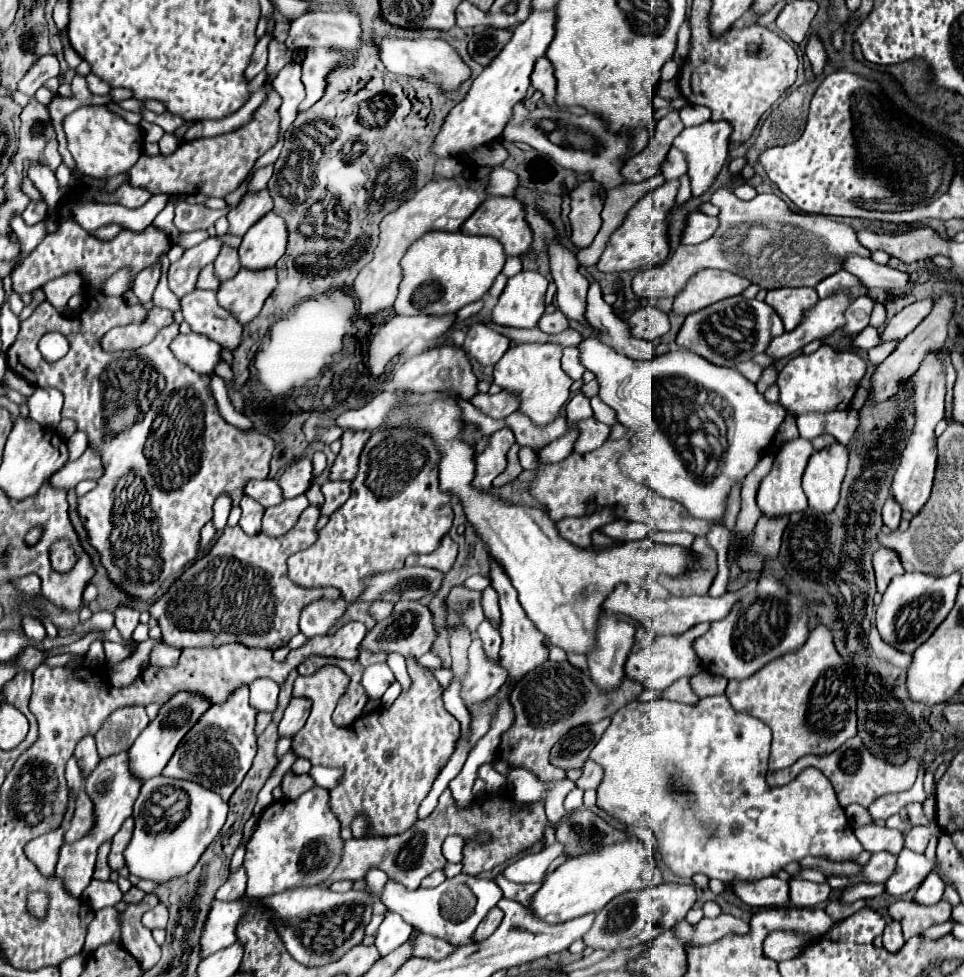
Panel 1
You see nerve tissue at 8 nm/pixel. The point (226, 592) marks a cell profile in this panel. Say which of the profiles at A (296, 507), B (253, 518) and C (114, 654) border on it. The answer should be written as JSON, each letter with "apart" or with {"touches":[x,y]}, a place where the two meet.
{"A":{"touches":[285,532]},"B":{"touches":[246,532]},"C":{"touches":[120,661]}}

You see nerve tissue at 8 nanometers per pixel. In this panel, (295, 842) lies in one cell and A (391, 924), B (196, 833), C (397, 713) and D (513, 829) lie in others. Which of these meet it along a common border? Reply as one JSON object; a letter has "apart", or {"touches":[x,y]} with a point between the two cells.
{"A":"apart","B":"apart","C":{"touches":[332,811]},"D":{"touches":[340,862]}}

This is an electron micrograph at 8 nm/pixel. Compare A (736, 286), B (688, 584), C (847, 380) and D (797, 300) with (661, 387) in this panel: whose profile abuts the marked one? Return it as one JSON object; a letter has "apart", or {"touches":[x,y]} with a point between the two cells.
{"A":"apart","B":{"touches":[715,559]},"C":{"touches":[783,406]},"D":"apart"}

